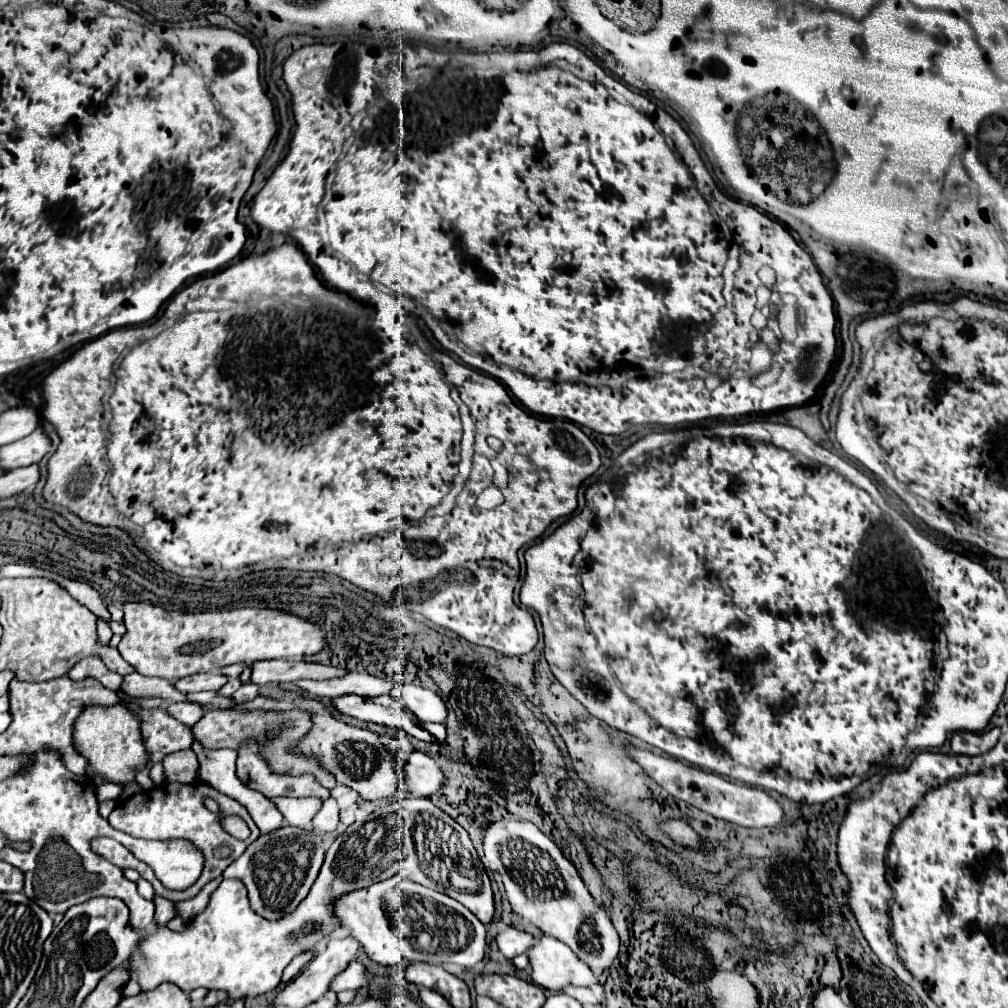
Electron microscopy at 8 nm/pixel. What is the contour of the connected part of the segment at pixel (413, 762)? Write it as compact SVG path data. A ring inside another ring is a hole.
M421 751L413 755L399 755L407 763L407 779L411 779L411 791L419 797L431 797L445 787L445 773L441 767Z

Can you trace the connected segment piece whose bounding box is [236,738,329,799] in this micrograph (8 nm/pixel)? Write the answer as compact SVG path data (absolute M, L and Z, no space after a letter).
M248 739L238 750L236 774L244 785L271 799L329 795L329 791L323 789L311 773L273 773L269 763L261 757L261 740L263 739Z

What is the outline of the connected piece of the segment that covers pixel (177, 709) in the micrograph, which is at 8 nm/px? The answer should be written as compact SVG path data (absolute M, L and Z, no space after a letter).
M171 703L171 705L167 707L167 711L169 711L177 721L181 721L181 723L185 723L185 725L189 725L189 727L193 727L193 725L205 715L203 707L197 705L197 703Z

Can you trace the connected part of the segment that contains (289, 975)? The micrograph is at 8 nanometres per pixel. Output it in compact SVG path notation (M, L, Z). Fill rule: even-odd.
M307 953L307 955L297 955L297 957L287 965L287 969L283 971L283 979L281 979L281 983L289 983L291 979L295 979L295 977L301 973L301 969L303 969L311 959L313 959L311 953Z

